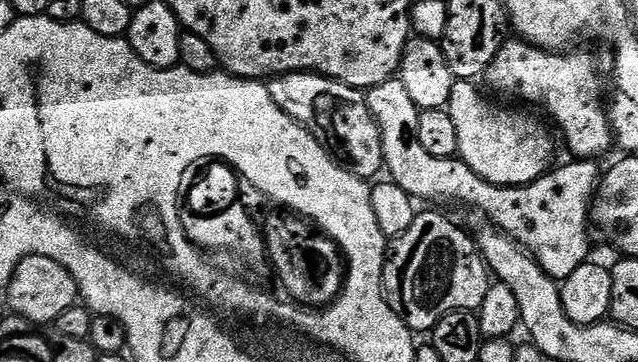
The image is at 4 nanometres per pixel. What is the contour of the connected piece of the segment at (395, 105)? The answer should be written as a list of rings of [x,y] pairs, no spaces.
[[[396,76],[377,84],[372,90],[366,91],[367,107],[379,125],[381,132],[381,148],[383,149],[383,164],[390,181],[397,183],[405,192],[409,192],[416,200],[424,198],[427,204],[439,204],[446,198],[452,198],[455,202],[464,202],[475,210],[480,210],[487,217],[490,225],[508,234],[514,242],[522,244],[526,250],[538,260],[541,268],[550,278],[562,280],[573,276],[577,268],[592,257],[591,234],[587,231],[587,209],[592,209],[593,199],[597,194],[597,187],[601,181],[600,163],[595,160],[571,160],[568,166],[556,165],[540,176],[536,182],[530,182],[524,186],[495,186],[487,182],[481,176],[477,176],[465,165],[462,158],[438,158],[429,156],[425,148],[417,140],[417,120],[419,119],[420,108],[413,104],[409,97],[409,91],[405,84]]]

